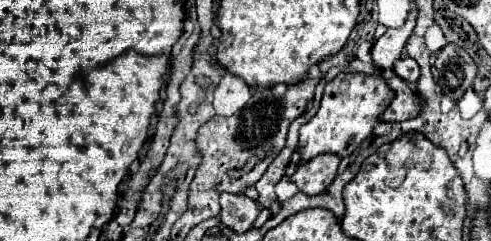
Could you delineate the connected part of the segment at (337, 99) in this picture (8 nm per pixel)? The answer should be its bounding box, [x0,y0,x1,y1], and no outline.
[299,72,395,160]

